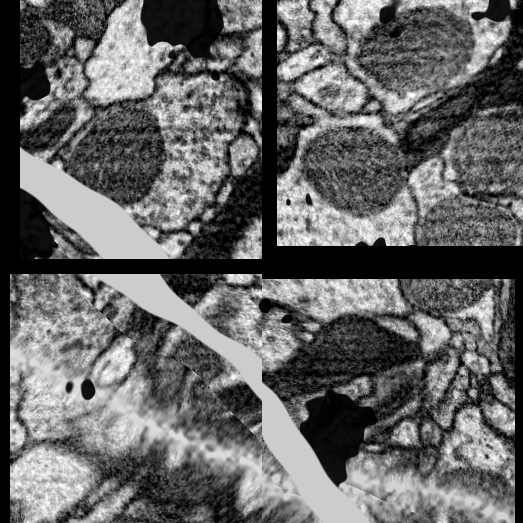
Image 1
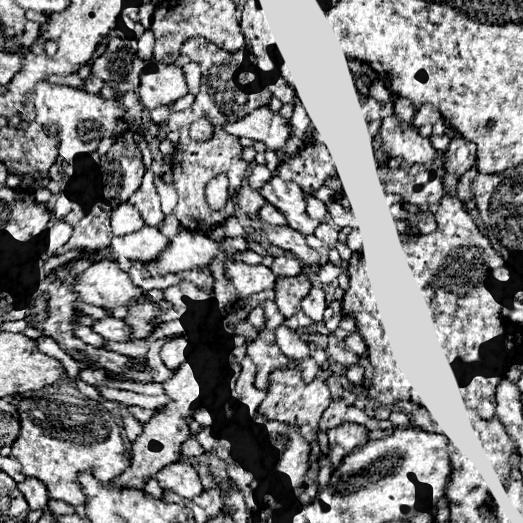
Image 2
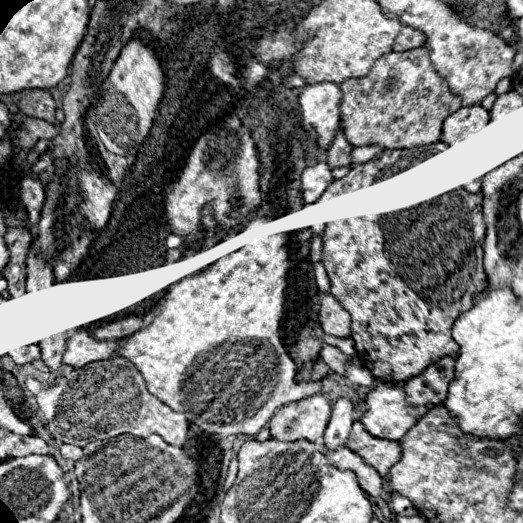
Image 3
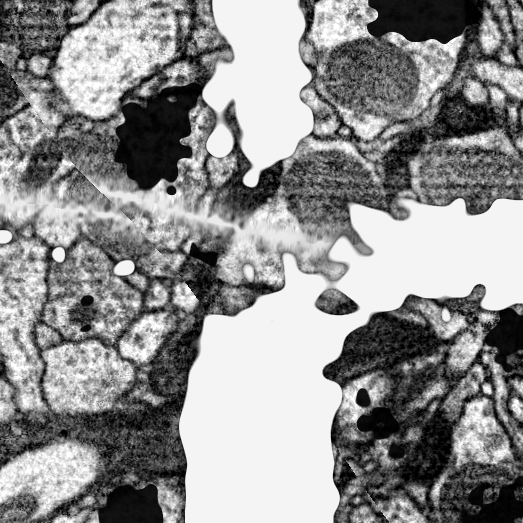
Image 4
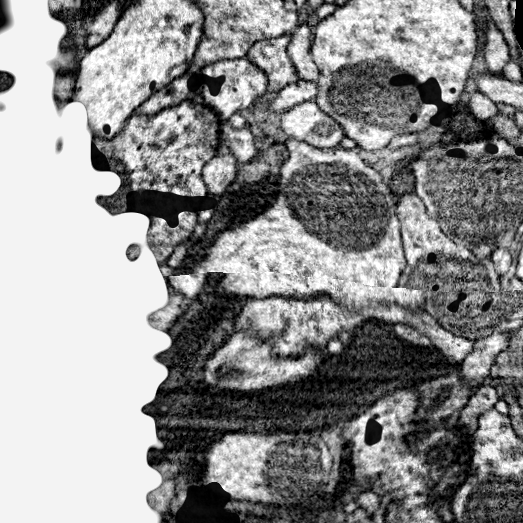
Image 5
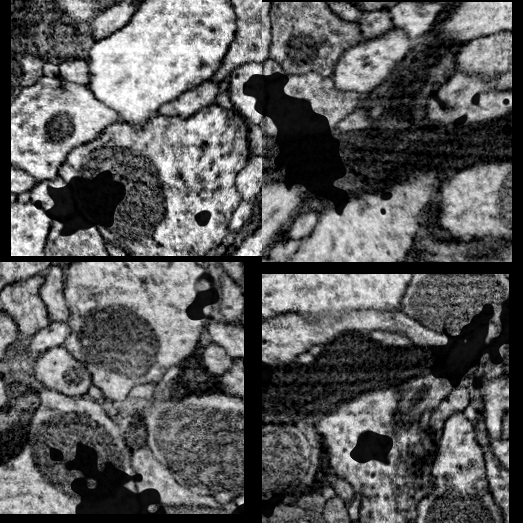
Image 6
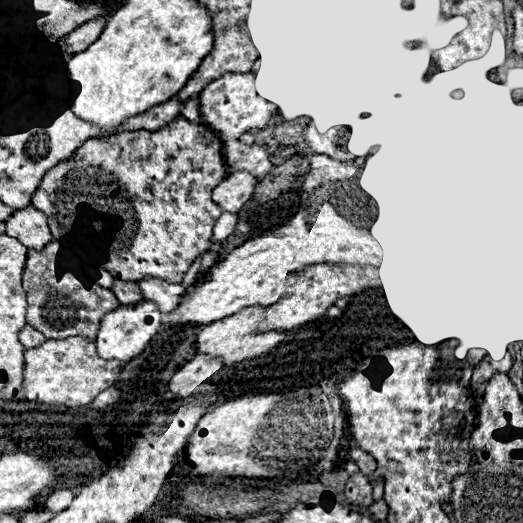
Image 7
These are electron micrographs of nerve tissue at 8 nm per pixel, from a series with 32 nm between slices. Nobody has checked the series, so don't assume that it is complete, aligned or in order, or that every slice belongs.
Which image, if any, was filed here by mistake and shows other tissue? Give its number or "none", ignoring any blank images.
2

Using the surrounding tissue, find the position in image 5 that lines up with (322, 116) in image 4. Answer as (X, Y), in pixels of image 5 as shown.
(323, 130)

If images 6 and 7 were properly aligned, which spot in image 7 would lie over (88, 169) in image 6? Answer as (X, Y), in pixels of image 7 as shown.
(62, 193)

